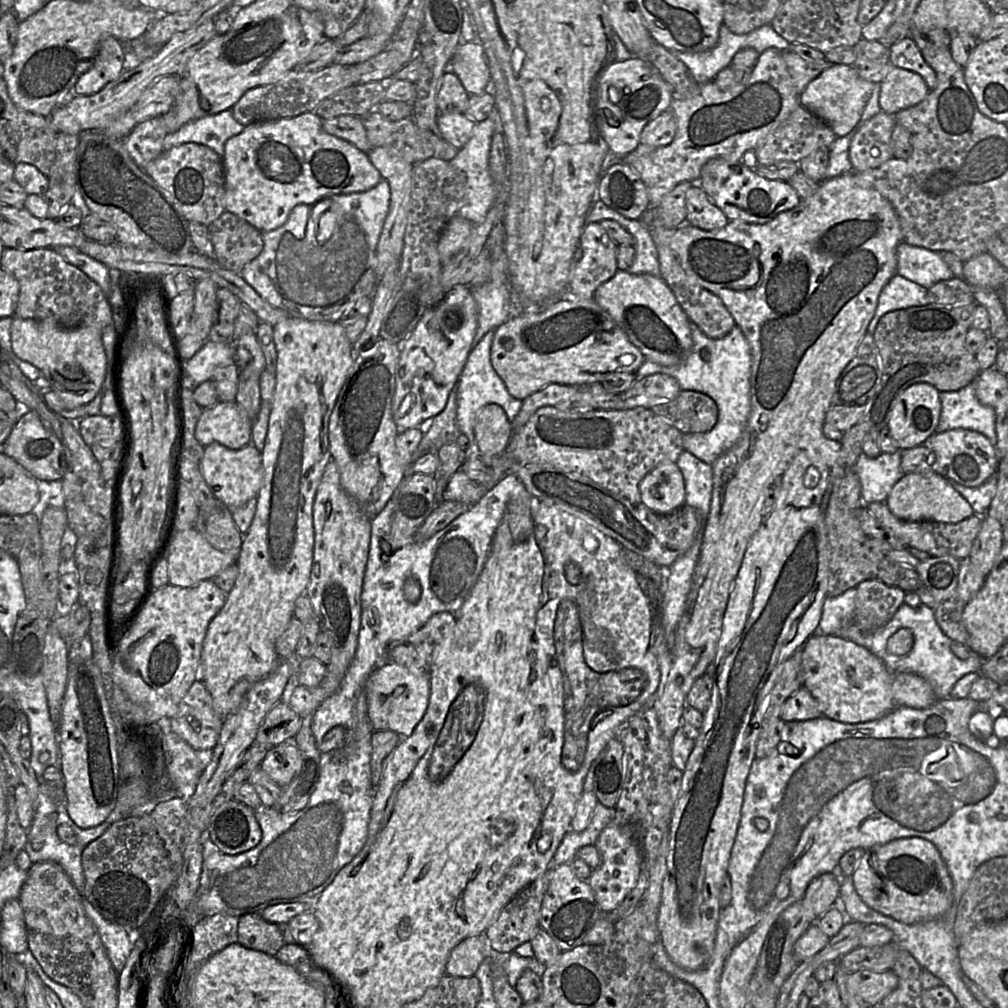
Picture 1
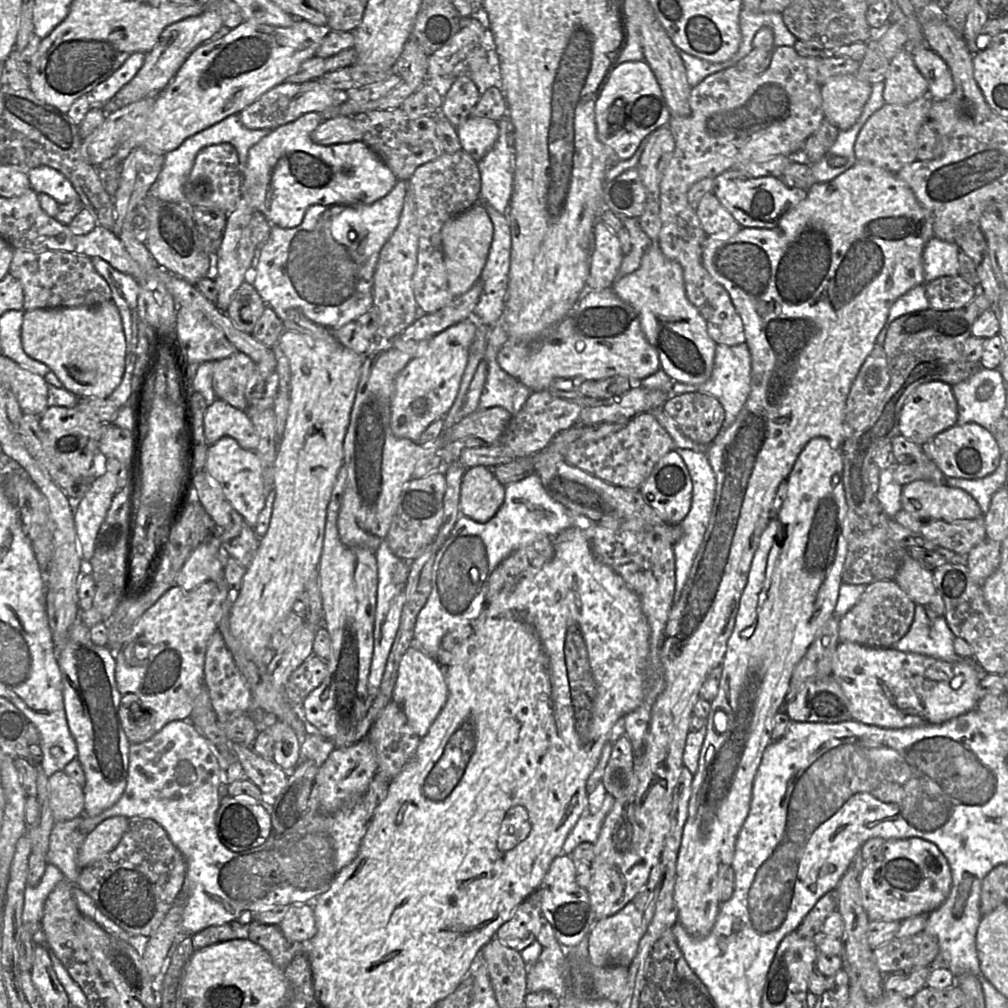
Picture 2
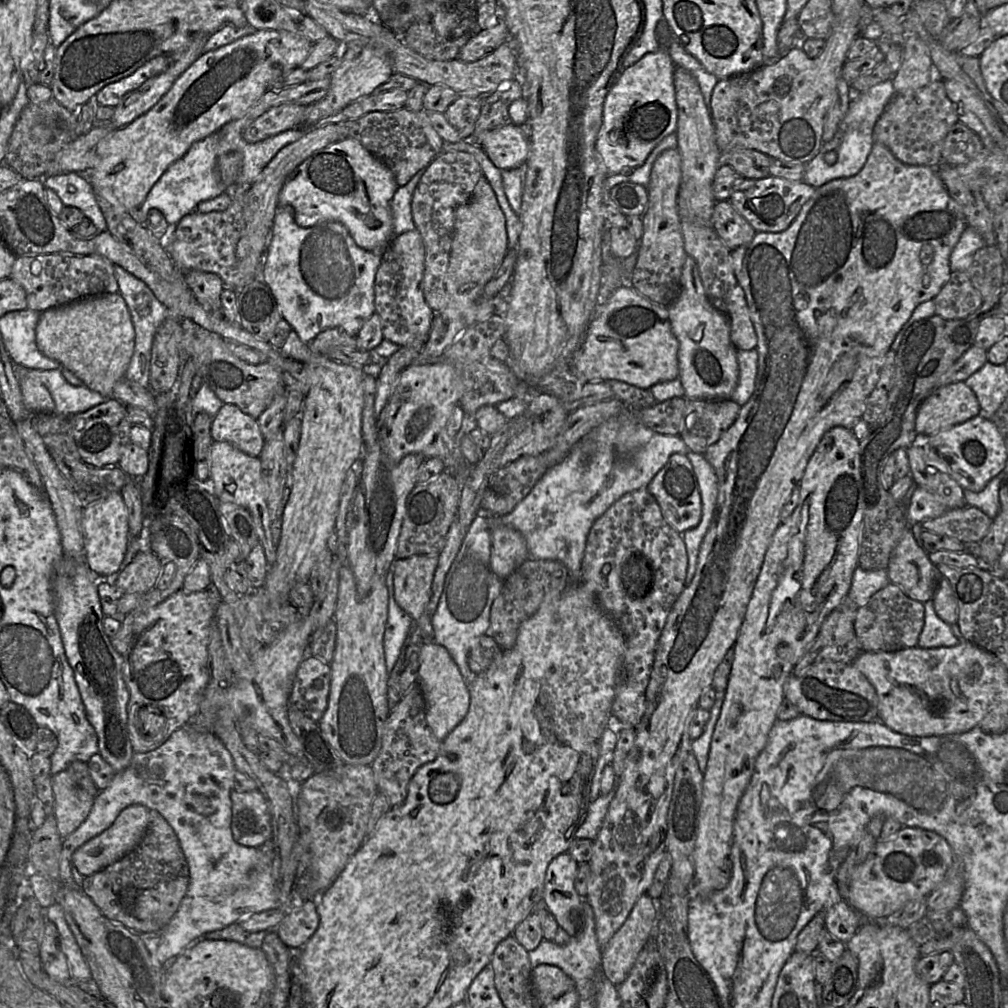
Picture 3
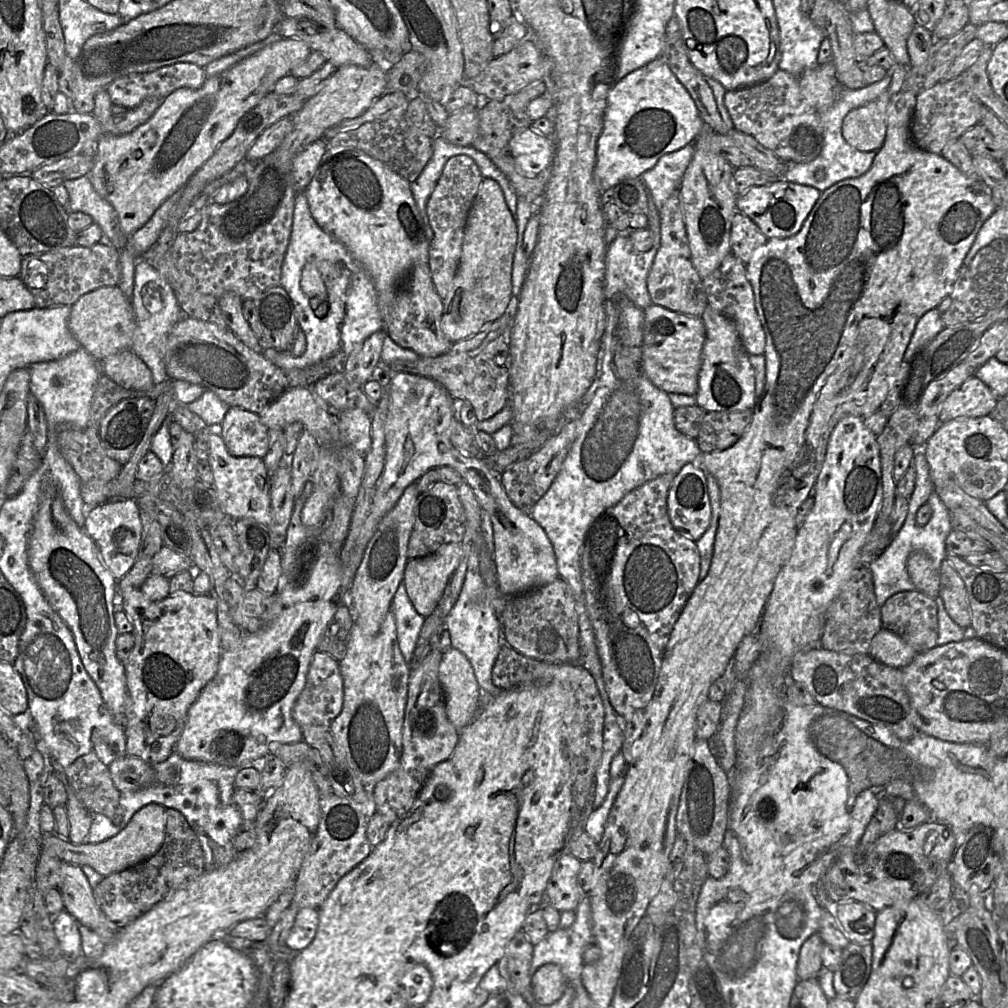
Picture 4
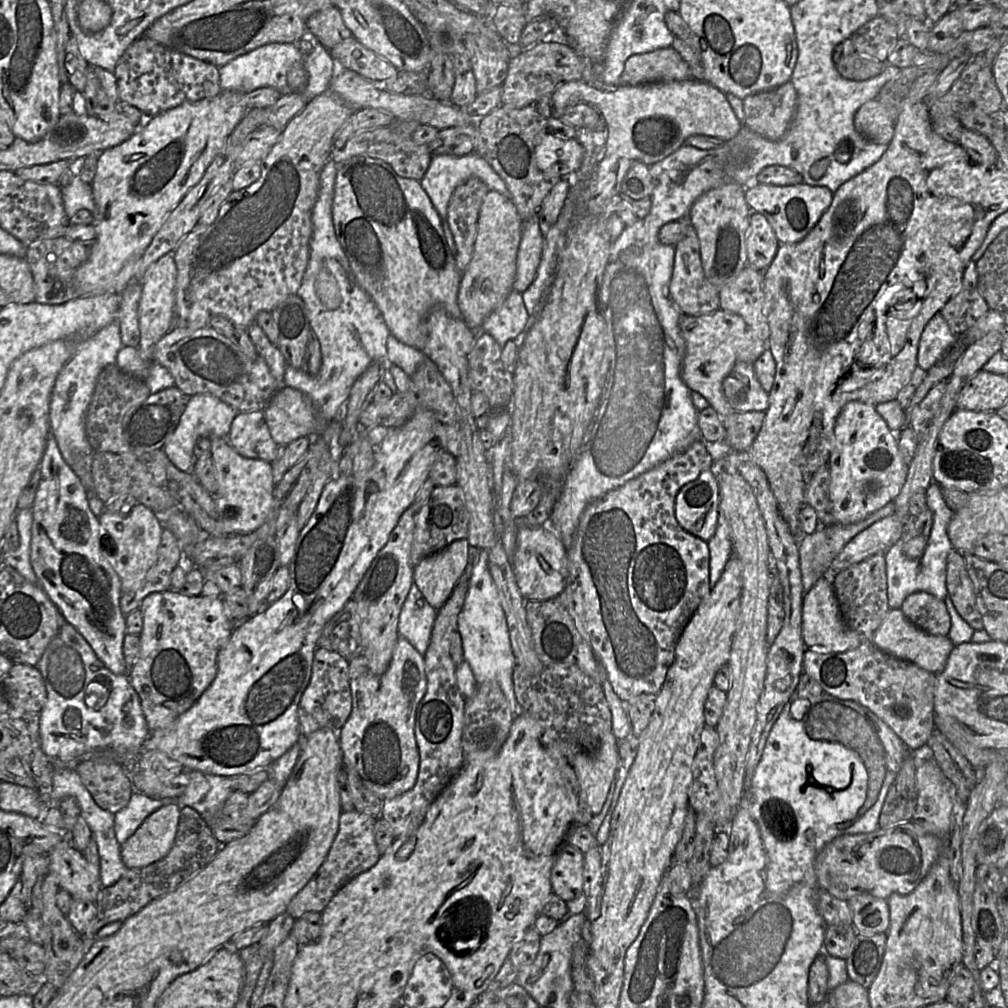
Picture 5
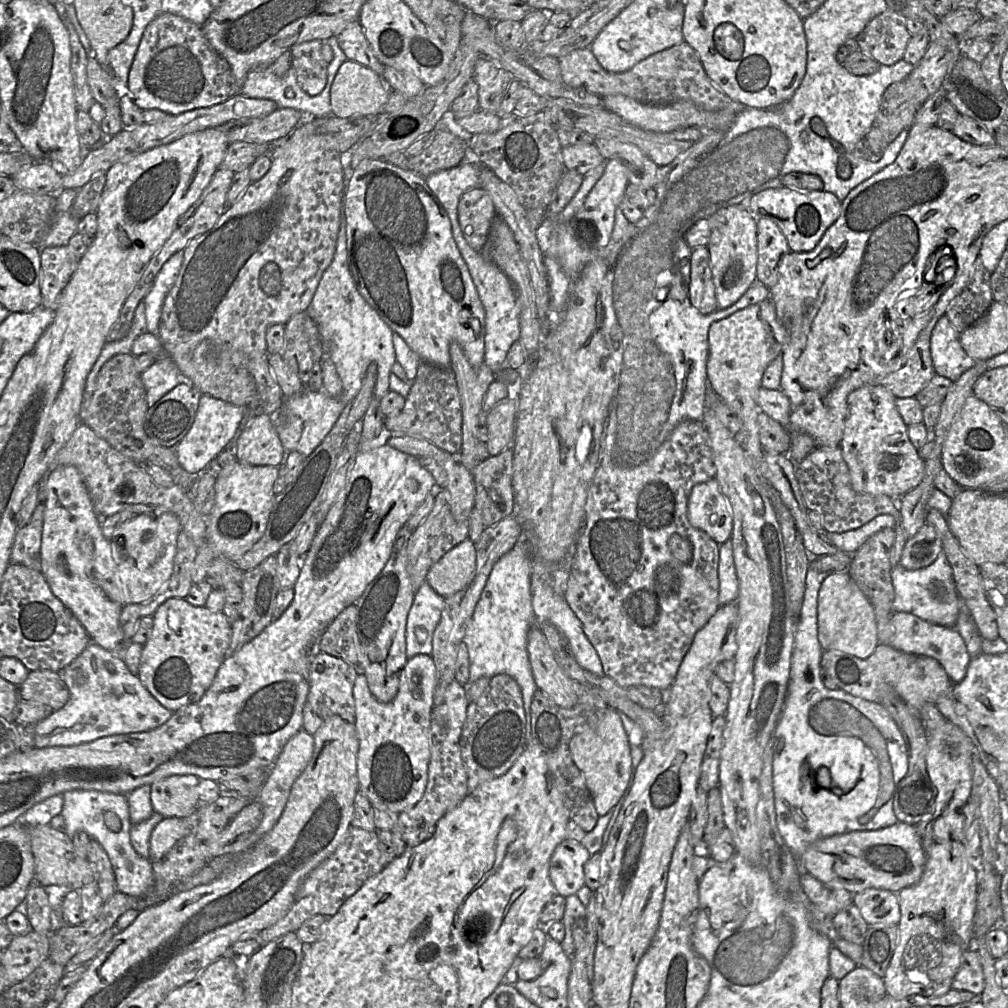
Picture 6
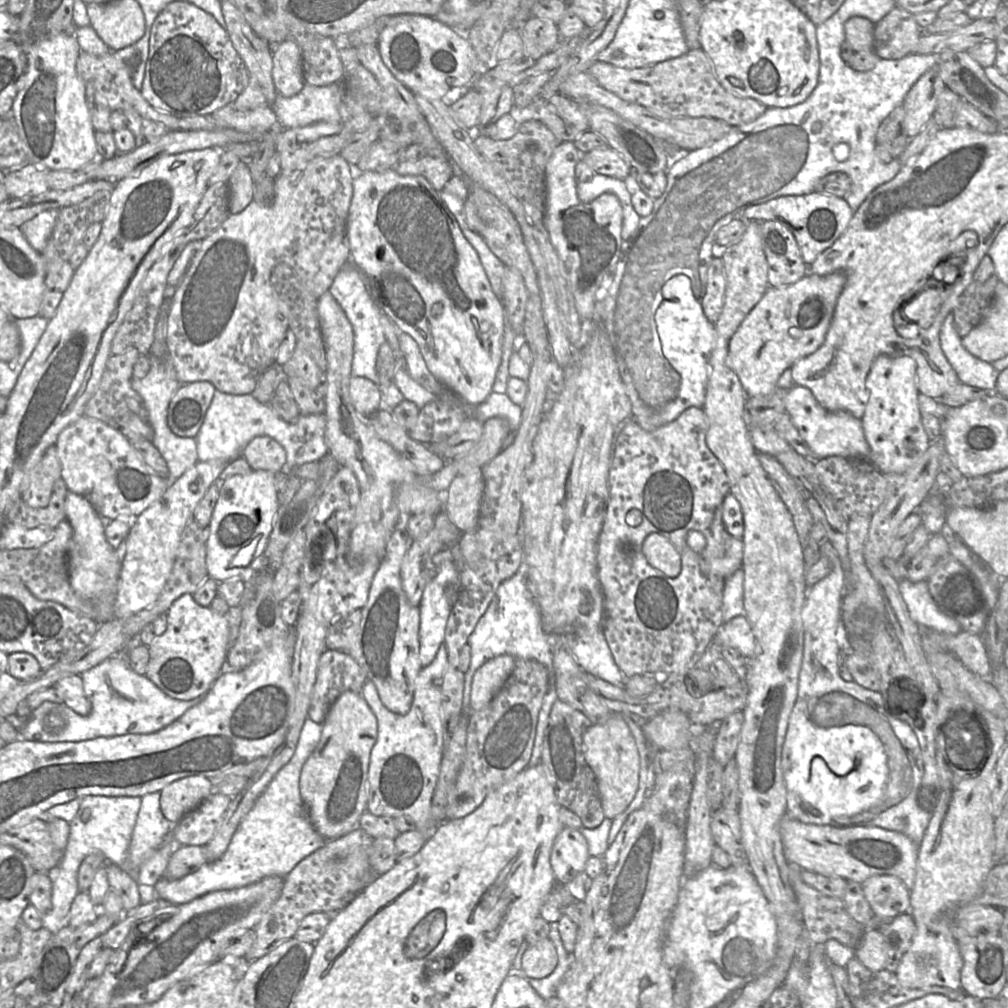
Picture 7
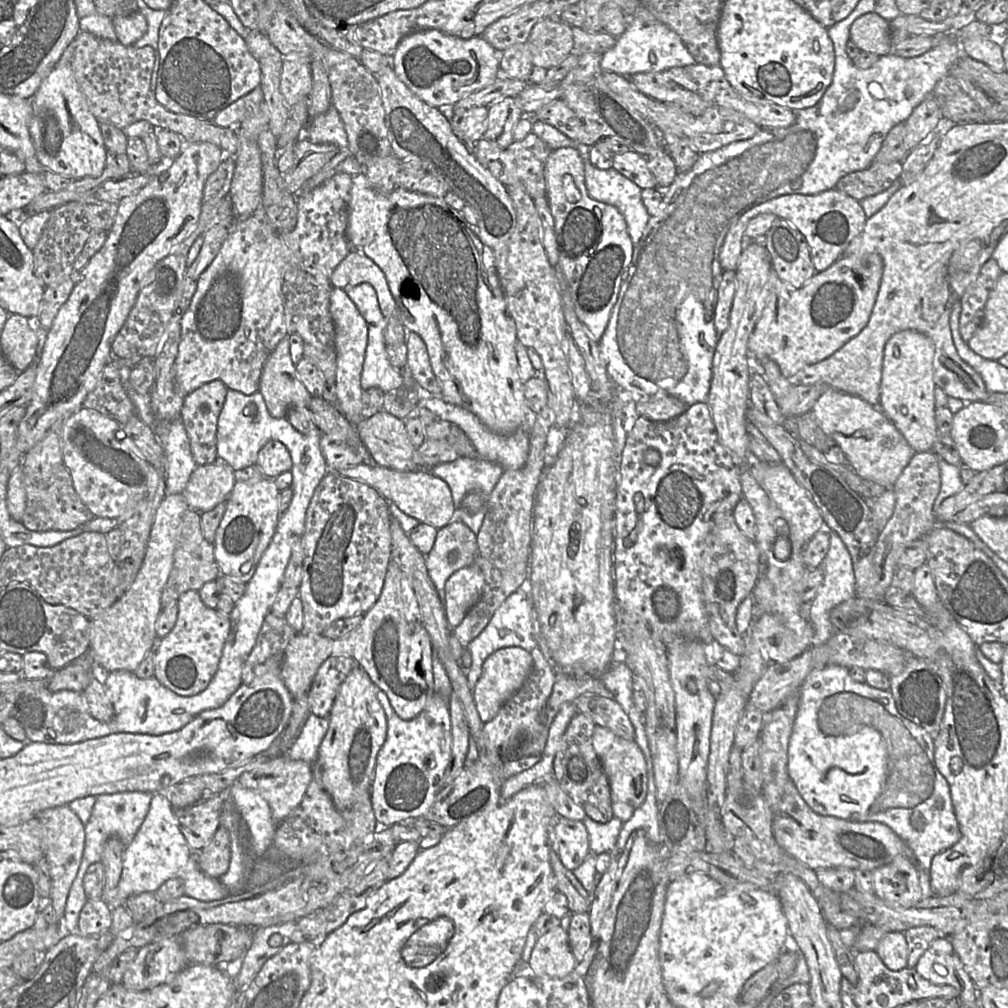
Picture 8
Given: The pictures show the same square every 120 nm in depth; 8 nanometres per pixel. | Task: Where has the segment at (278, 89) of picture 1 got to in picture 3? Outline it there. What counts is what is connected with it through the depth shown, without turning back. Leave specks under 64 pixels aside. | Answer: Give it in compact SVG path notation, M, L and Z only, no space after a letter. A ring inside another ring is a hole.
M299 104L272 107L243 132L243 138L248 143L256 143L286 130L301 128L306 109L307 106Z

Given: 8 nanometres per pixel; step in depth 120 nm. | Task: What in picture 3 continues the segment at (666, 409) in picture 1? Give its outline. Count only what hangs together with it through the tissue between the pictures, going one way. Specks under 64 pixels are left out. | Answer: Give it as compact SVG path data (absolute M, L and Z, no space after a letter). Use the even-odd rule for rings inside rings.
M686 398L680 437L690 451L705 454L736 421L740 409L731 399Z

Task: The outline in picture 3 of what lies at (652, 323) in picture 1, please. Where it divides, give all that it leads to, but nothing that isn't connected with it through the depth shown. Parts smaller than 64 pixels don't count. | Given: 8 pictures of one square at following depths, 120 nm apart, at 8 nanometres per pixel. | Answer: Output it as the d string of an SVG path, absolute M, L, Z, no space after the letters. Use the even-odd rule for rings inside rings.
M687 256L681 275L681 290L668 307L671 328L679 342L679 378L690 399L730 399L739 378L737 348L730 337L730 322L708 300L697 262Z

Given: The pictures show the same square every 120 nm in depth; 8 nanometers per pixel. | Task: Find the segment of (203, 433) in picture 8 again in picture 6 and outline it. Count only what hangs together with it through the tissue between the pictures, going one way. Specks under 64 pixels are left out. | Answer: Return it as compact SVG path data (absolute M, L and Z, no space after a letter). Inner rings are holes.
M188 381L178 384L147 409L144 420L147 436L175 450L193 425L202 394Z

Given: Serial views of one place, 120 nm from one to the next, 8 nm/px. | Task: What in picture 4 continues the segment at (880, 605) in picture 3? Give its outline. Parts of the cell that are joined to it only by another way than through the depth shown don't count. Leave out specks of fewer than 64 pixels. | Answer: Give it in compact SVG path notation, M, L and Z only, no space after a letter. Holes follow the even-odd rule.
M918 590L902 591L889 597L880 610L882 629L895 633L918 652L938 646L938 607L934 598Z

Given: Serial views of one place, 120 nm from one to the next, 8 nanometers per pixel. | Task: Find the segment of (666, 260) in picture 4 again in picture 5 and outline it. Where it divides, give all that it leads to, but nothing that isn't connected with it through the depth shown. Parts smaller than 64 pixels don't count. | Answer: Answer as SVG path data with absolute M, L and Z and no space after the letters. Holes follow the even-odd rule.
M690 226L684 238L675 245L673 273L669 285L670 296L682 315L702 316L720 308L718 291L719 289L705 276L699 239L694 228Z

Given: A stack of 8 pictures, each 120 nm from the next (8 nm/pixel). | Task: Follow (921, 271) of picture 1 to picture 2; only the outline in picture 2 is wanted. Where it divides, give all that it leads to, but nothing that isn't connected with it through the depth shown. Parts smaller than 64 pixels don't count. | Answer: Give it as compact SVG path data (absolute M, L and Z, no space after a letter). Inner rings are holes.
M932 238L923 251L923 268L925 282L931 282L941 276L959 274L960 247L957 243Z

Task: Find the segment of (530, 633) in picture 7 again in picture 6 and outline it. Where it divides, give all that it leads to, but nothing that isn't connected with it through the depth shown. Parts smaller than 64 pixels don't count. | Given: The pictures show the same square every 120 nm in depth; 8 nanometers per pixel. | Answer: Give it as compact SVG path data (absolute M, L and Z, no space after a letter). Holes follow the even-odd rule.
M521 537L515 546L495 563L463 639L469 651L469 683L503 673L513 677L521 688L527 721L530 721L531 702L538 689L527 651L528 632L536 625L532 606L530 557L529 544Z

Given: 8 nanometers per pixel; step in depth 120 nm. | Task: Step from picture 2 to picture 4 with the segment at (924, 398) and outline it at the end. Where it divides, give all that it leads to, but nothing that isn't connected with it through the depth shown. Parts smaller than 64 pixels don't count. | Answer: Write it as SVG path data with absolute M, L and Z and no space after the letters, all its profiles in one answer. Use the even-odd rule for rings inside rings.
M972 375L945 399L939 415L940 422L990 415L998 399L989 386Z

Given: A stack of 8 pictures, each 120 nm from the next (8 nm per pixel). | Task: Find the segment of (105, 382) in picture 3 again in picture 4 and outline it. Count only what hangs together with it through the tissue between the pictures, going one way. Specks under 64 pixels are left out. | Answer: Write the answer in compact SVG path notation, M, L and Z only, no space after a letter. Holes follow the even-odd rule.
M105 286L82 295L71 305L68 327L81 347L98 361L131 348L135 331L132 302L118 286Z

